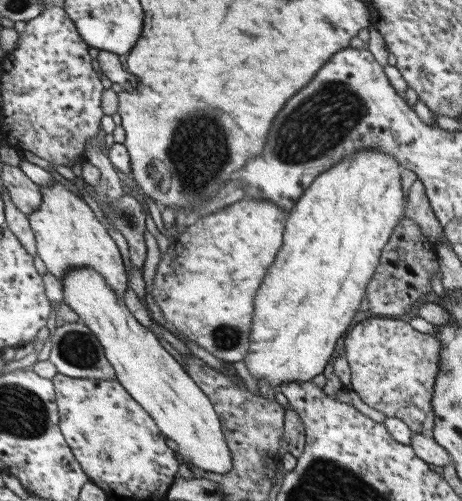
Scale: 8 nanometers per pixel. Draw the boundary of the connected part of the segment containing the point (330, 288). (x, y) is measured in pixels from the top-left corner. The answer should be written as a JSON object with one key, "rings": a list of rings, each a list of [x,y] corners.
{"rings":[[[361,150],[322,172],[288,212],[281,250],[255,296],[251,346],[243,360],[251,376],[267,380],[278,390],[282,383],[311,381],[325,370],[333,346],[349,330],[382,250],[403,216],[405,194],[399,168],[401,163],[392,154]]]}

